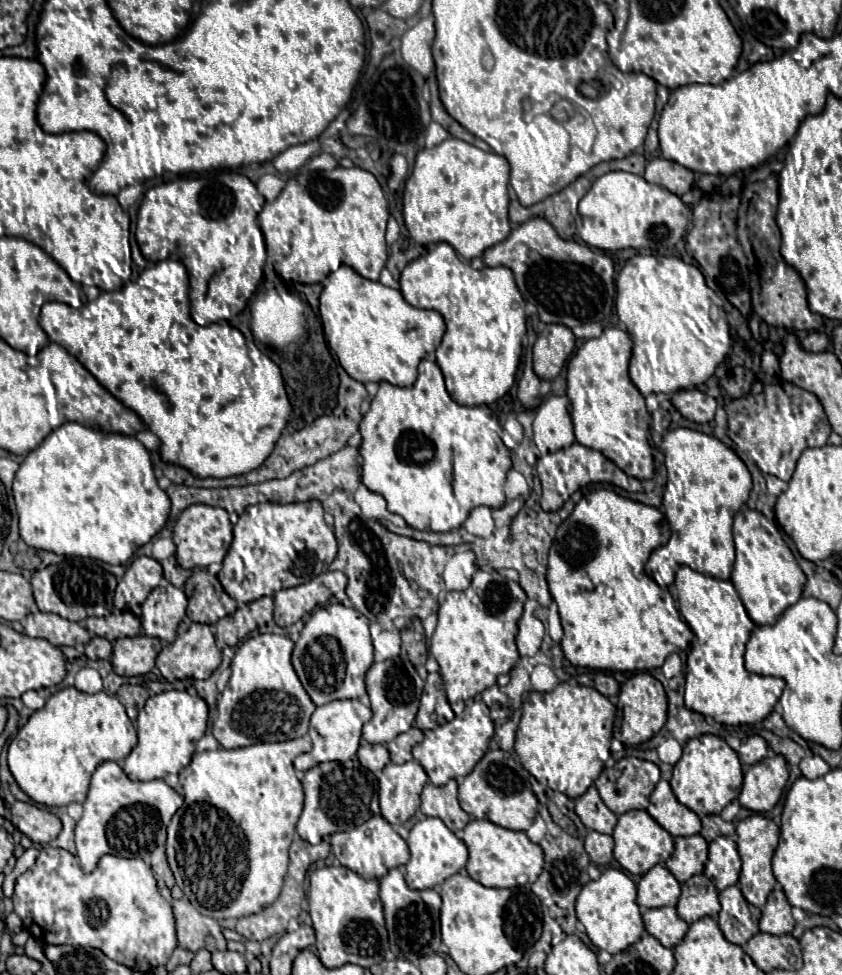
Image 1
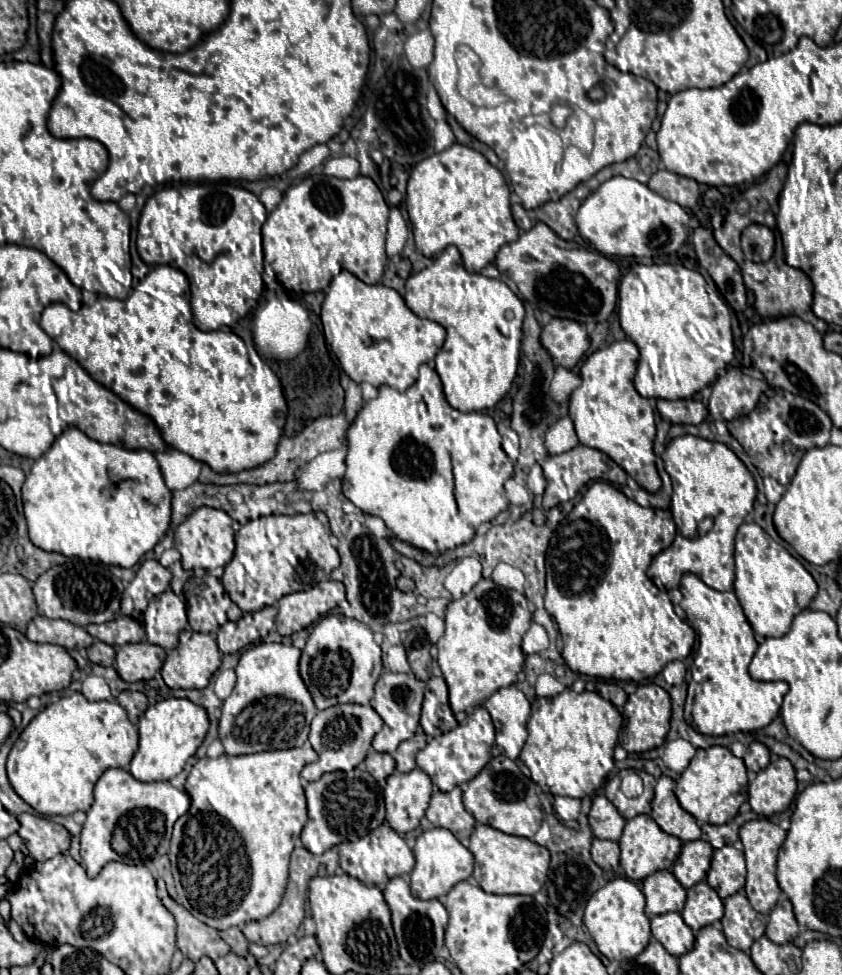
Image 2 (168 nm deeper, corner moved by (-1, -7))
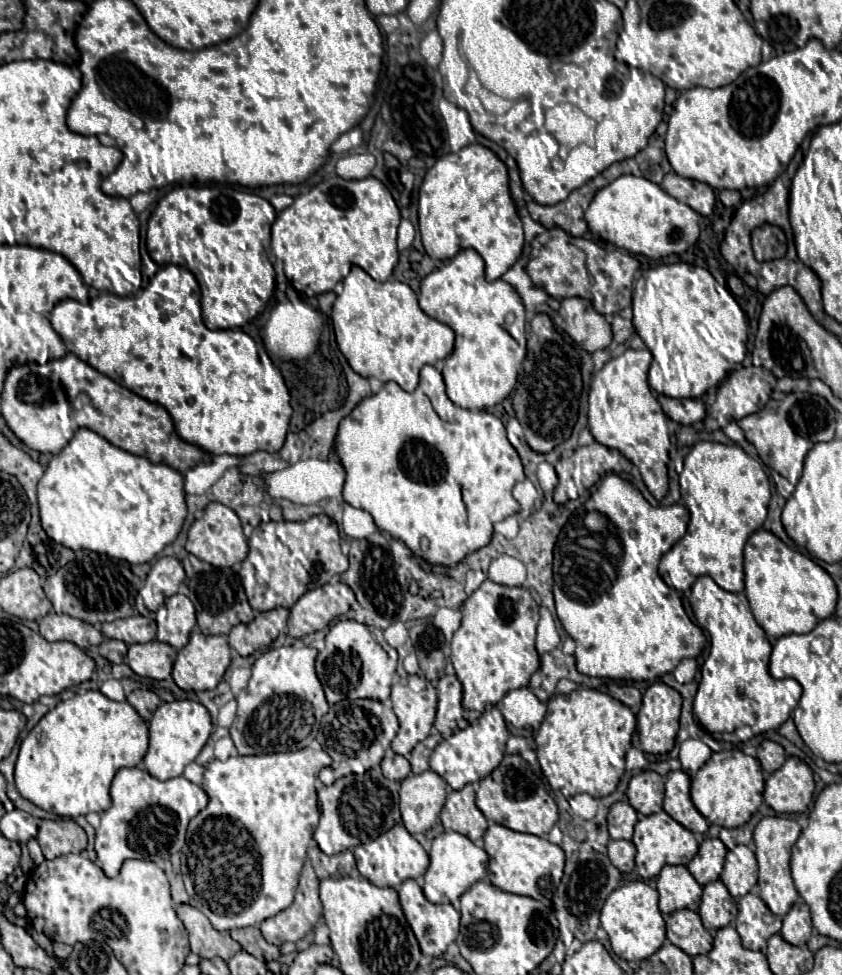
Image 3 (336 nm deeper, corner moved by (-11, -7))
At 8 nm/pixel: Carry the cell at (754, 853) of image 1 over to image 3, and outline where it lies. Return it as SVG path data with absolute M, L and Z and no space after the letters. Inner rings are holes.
M781 816L763 818L753 830L755 856L759 868L759 882L757 882L759 896L775 916L785 916L789 912L791 904L795 904L795 900L799 898L799 894L793 886L793 880L791 880L791 872L789 872L791 848L795 844L795 840L799 838L799 832L801 832L801 828L795 820L781 818Z

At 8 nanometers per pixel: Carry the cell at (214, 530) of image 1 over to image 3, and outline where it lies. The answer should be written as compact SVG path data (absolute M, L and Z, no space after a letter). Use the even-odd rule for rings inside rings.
M211 502L205 508L203 516L199 520L195 520L189 528L187 552L197 556L203 562L209 562L215 568L231 568L233 564L239 564L241 560L245 560L247 550L249 550L247 548L247 538L243 534L239 516L231 508L227 508L219 502Z

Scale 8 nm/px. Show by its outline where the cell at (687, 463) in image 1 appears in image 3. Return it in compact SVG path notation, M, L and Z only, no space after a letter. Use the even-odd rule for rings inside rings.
M697 442L691 452L685 456L683 472L679 476L681 482L681 498L685 508L691 514L687 534L679 540L660 560L658 572L664 582L678 591L689 589L699 576L711 574L711 578L727 592L743 592L744 570L743 551L745 542L751 532L761 528L767 516L767 504L771 498L769 478L763 466L749 458L743 448L727 446L717 442Z

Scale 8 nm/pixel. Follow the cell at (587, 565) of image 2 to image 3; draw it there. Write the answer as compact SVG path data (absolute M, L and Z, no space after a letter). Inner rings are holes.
M617 474L605 476L583 508L587 510L585 518L569 518L555 544L553 594L557 618L577 644L574 657L579 672L599 678L653 683L659 676L673 672L683 658L697 658L707 642L703 630L689 620L680 592L667 586L657 574L661 556L685 536L689 512L681 504L651 506L637 488Z

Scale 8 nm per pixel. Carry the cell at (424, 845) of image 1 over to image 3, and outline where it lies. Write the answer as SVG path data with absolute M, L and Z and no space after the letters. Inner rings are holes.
M443 832L439 834L429 850L429 858L431 864L425 872L425 884L423 884L423 892L425 898L433 904L447 904L447 902L455 902L469 886L473 886L475 882L479 882L485 872L487 872L487 852L479 846L475 846L467 836L459 834L459 832Z

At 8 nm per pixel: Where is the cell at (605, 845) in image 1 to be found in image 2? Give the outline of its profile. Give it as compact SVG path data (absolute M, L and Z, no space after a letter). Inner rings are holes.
M593 840L591 856L607 872L615 872L619 868L619 844L617 842Z

